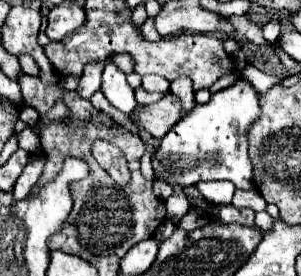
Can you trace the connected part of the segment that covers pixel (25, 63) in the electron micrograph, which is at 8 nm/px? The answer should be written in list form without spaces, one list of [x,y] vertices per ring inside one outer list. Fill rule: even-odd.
[[[21,54],[19,56],[19,64],[21,64],[21,70],[29,76],[39,76],[39,66],[35,64],[35,60],[31,60],[27,54]]]

